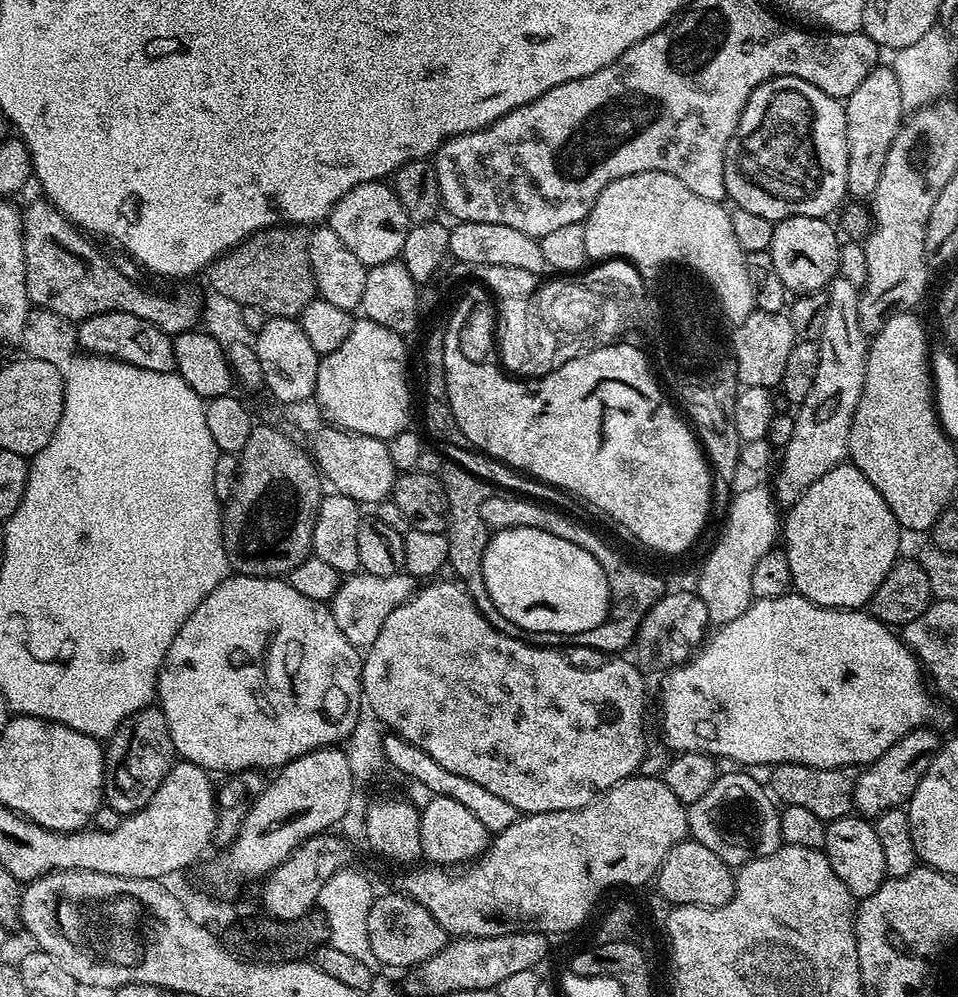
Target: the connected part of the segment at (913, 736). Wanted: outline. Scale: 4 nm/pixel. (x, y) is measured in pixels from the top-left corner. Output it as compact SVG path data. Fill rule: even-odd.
M928 726L914 729L898 742L894 742L894 746L890 746L890 750L882 754L882 758L867 765L857 775L852 803L859 815L865 818L877 818L893 808L907 805L909 796L914 794L918 782L922 782L930 762L936 757L936 751L940 749L941 737L936 737L932 730Z

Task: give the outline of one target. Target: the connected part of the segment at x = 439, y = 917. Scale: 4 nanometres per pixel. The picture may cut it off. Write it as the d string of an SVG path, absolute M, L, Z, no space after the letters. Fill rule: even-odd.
M659 775L628 776L612 788L607 788L596 799L581 808L521 815L512 826L507 826L506 830L495 833L482 855L475 863L463 870L449 870L444 866L436 866L436 884L440 884L440 888L424 888L424 892L428 892L428 896L432 895L432 900L428 900L428 909L430 914L434 914L436 921L446 930L448 929L448 920L468 920L468 916L456 916L456 912L472 912L472 916L476 916L476 912L524 912L524 916L536 916L536 920L540 920L540 924L548 924L548 928L569 928L568 924L576 924L577 920L584 916L585 909L592 903L596 892L600 892L600 889L606 884L617 881L621 886L627 886L627 884L644 884L647 880L649 883L659 872L660 863L666 858L666 854L670 854L673 846L685 840L688 835L688 808L675 796L674 791L670 790L670 786L665 784Z

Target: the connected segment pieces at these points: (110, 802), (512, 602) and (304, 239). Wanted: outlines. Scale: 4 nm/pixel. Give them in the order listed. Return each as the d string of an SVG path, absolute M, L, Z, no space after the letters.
M149 706L130 714L118 726L114 735L107 737L104 748L103 803L123 817L141 812L154 798L158 786L174 763L174 749L166 718L159 707Z
M501 528L493 531L488 538L488 545L482 554L482 578L486 586L486 594L496 610L518 630L526 632L557 632L563 636L572 637L574 634L582 634L586 630L594 630L594 626L602 626L602 622L608 617L608 606L610 603L610 590L606 582L606 574L602 574L602 566L598 566L598 558L590 554L590 550L582 550L582 546L574 540L558 538L558 534L546 534L546 530L537 528Z
M277 226L263 228L253 236L246 237L241 244L234 246L229 252L223 252L213 264L208 265L206 277L208 276L209 289L238 302L241 308L256 307L268 318L299 317L300 311L317 295L314 274L310 270L308 233L309 229L304 226Z

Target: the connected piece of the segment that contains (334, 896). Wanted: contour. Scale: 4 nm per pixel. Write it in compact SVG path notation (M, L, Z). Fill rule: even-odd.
M353 867L338 869L318 890L315 907L321 916L326 918L328 927L328 944L334 950L343 950L351 954L358 962L363 962L367 968L376 970L381 967L378 958L374 958L374 950L370 950L370 934L366 934L366 918L370 914L370 906L374 899L372 884L360 872L354 872Z

